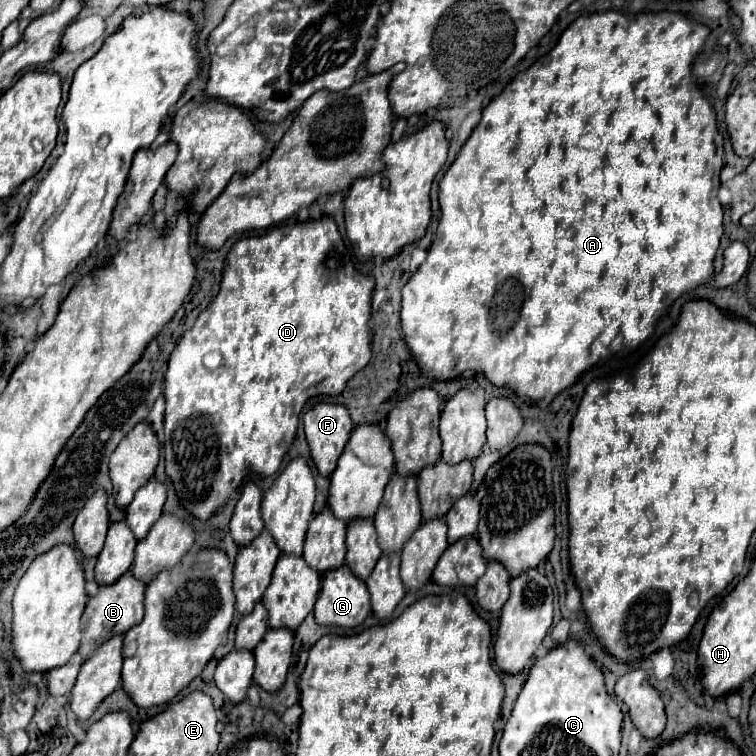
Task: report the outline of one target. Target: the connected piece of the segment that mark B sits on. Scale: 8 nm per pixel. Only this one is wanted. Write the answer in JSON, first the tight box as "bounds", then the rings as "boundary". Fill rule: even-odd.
{"bounds":[79,573,145,661],"boundary":[[[125,573],[117,583],[111,587],[99,587],[97,595],[87,601],[85,607],[85,617],[83,617],[83,627],[81,627],[81,645],[79,645],[79,655],[83,661],[87,661],[105,641],[109,641],[113,635],[125,635],[133,625],[141,623],[143,619],[143,593],[145,593],[145,583],[137,581],[133,573]]]}

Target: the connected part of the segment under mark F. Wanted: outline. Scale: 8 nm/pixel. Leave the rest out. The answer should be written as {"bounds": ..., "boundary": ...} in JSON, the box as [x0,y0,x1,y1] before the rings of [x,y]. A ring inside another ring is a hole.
{"bounds":[303,403,353,477],"boundary":[[[317,403],[309,413],[305,413],[303,425],[309,443],[309,455],[319,475],[329,477],[335,471],[337,459],[341,457],[353,431],[349,411],[343,405]]]}

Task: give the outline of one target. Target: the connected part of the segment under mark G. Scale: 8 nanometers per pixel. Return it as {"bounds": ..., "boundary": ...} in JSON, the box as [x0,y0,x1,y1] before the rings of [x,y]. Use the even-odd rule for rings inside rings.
{"bounds":[315,565,371,627],"boundary":[[[347,565],[327,571],[321,575],[321,595],[315,603],[315,621],[319,625],[327,625],[327,627],[357,627],[365,621],[365,617],[371,611],[371,603],[369,603],[369,591],[367,585],[351,575],[351,569]]]}

